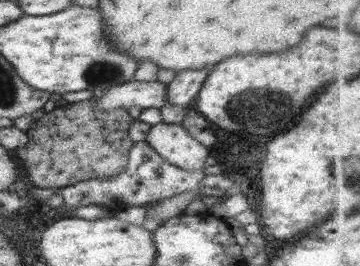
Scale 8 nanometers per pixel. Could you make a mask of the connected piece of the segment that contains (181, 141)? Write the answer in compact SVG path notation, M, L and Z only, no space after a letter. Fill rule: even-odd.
M160 122L158 125L151 127L145 140L152 146L152 149L156 153L159 153L165 160L172 163L172 165L188 171L204 170L206 157L208 157L208 148L194 139L181 124Z

